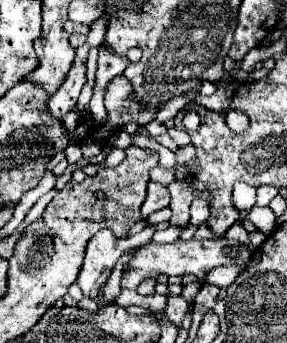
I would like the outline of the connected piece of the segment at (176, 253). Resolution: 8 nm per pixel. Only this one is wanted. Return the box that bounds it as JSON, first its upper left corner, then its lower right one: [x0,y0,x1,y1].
[121,237,251,289]

